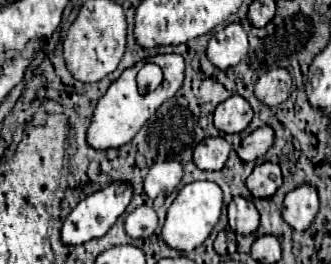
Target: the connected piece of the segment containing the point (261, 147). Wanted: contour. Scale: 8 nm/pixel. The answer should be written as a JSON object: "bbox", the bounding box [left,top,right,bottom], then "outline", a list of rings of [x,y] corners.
{"bbox":[237,126,273,162],"outline":[[[261,126],[241,140],[241,148],[237,150],[237,154],[243,162],[251,162],[251,160],[257,160],[257,158],[265,156],[265,152],[271,146],[273,146],[273,128],[271,126]]]}

